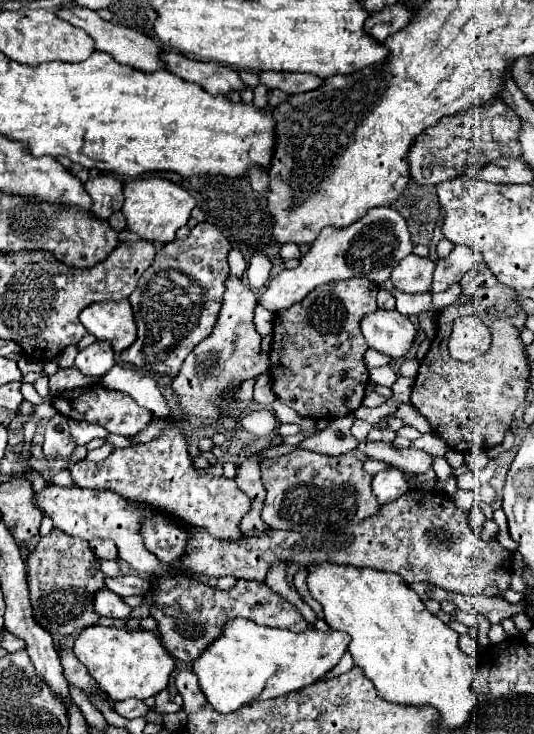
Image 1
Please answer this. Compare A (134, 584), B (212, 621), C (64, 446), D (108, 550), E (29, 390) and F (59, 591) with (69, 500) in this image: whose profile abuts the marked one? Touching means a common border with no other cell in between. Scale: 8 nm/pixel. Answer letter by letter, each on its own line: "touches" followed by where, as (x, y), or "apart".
A: touches (142, 576)
B: touches (163, 574)
C: apart
D: touches (108, 539)
E: apart
F: touches (70, 535)

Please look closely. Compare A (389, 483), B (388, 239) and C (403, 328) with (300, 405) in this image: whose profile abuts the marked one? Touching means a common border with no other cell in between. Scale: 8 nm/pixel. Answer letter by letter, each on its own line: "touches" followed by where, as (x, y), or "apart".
A: apart
B: touches (325, 283)
C: touches (360, 328)

